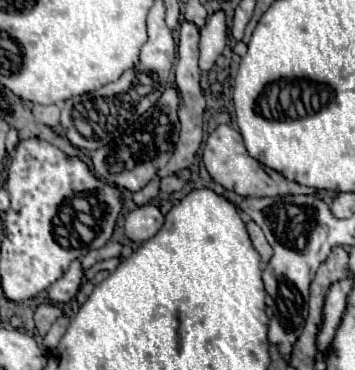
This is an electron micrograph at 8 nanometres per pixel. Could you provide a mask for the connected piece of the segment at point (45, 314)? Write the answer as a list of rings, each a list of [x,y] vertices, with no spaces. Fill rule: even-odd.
[[[39,305],[35,311],[35,327],[41,335],[47,335],[49,327],[61,317],[61,309],[55,305]]]

